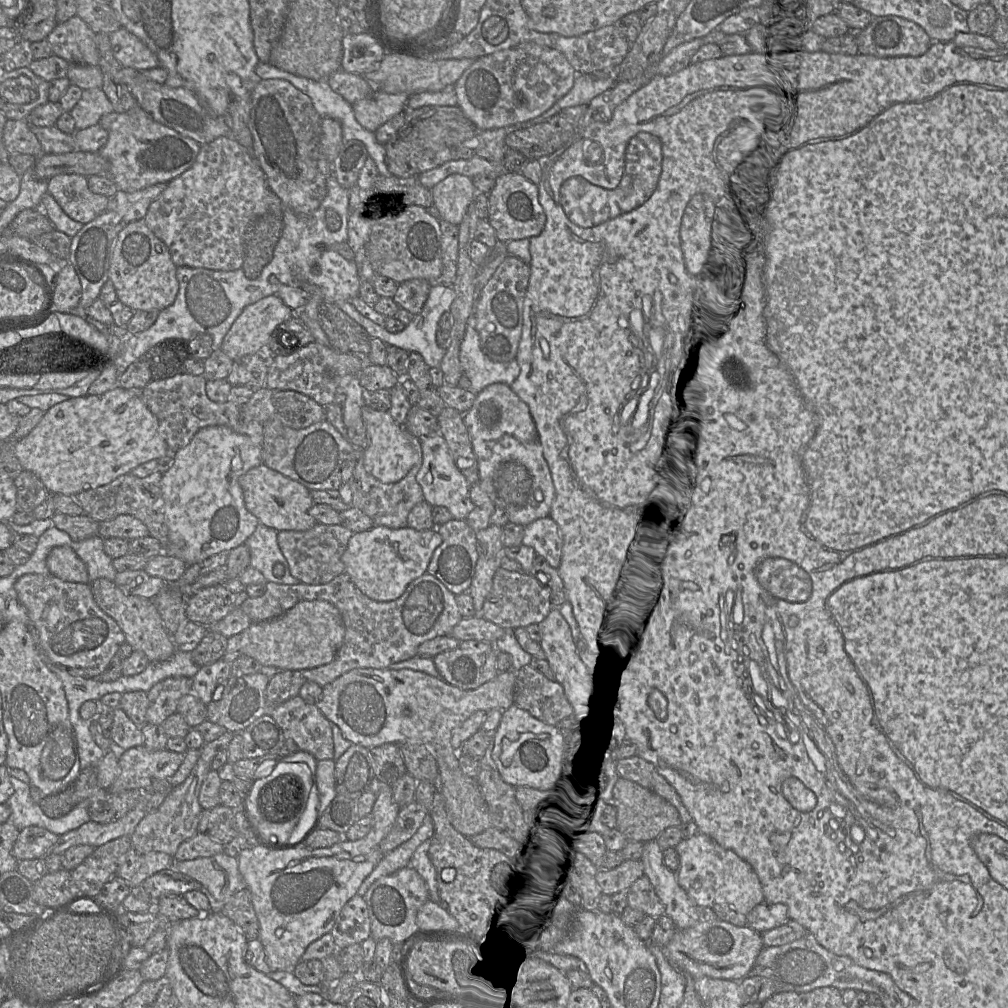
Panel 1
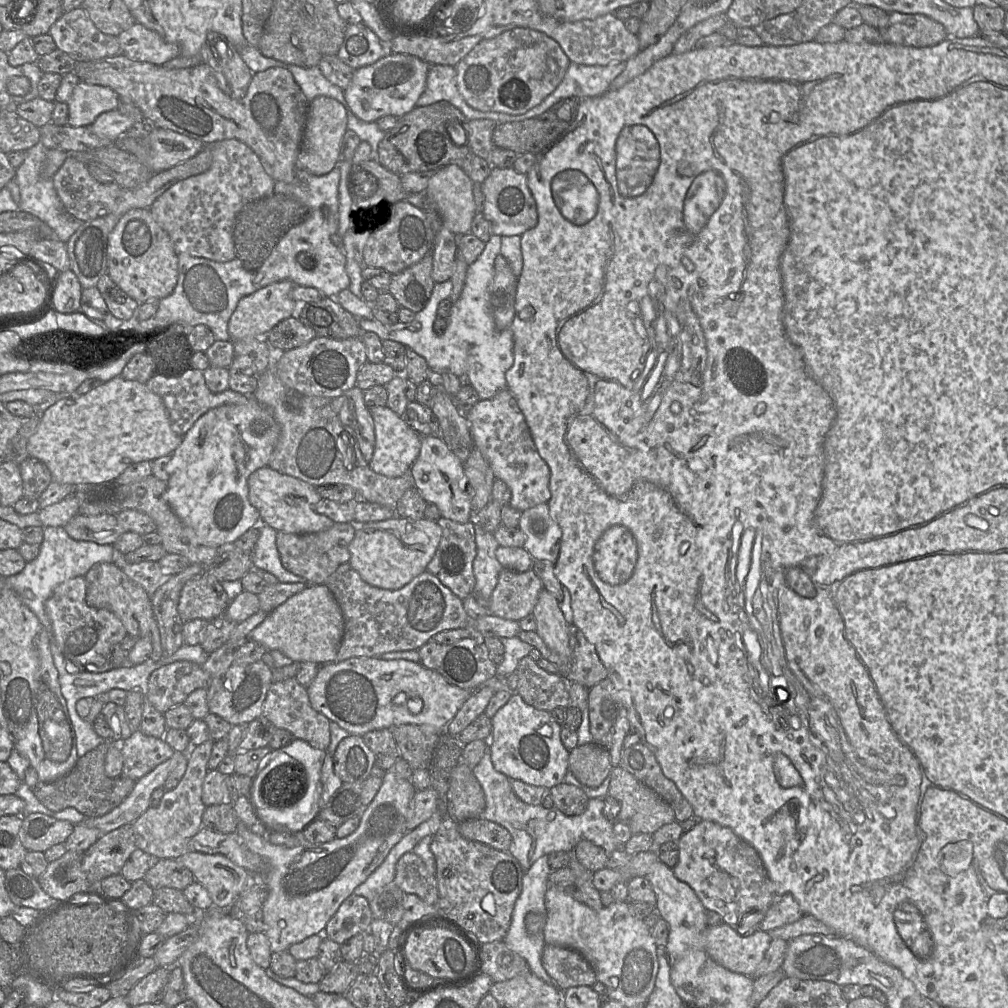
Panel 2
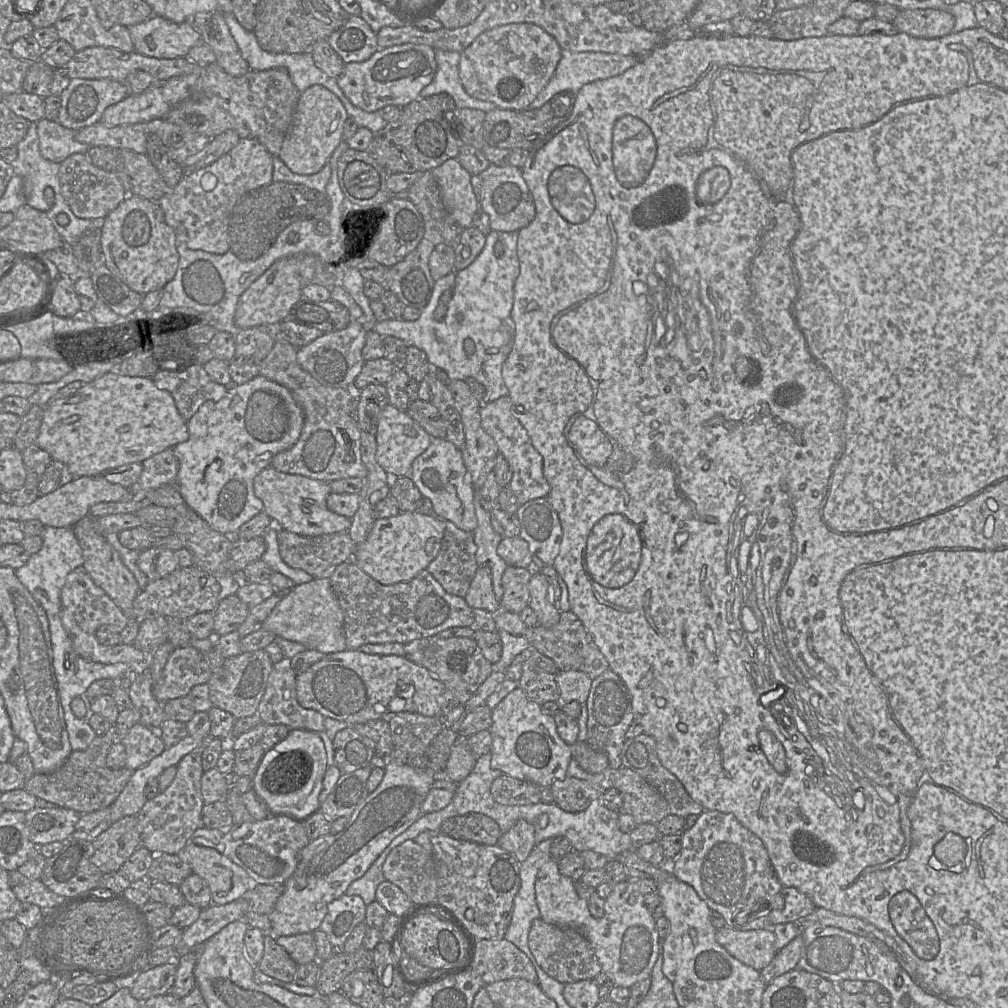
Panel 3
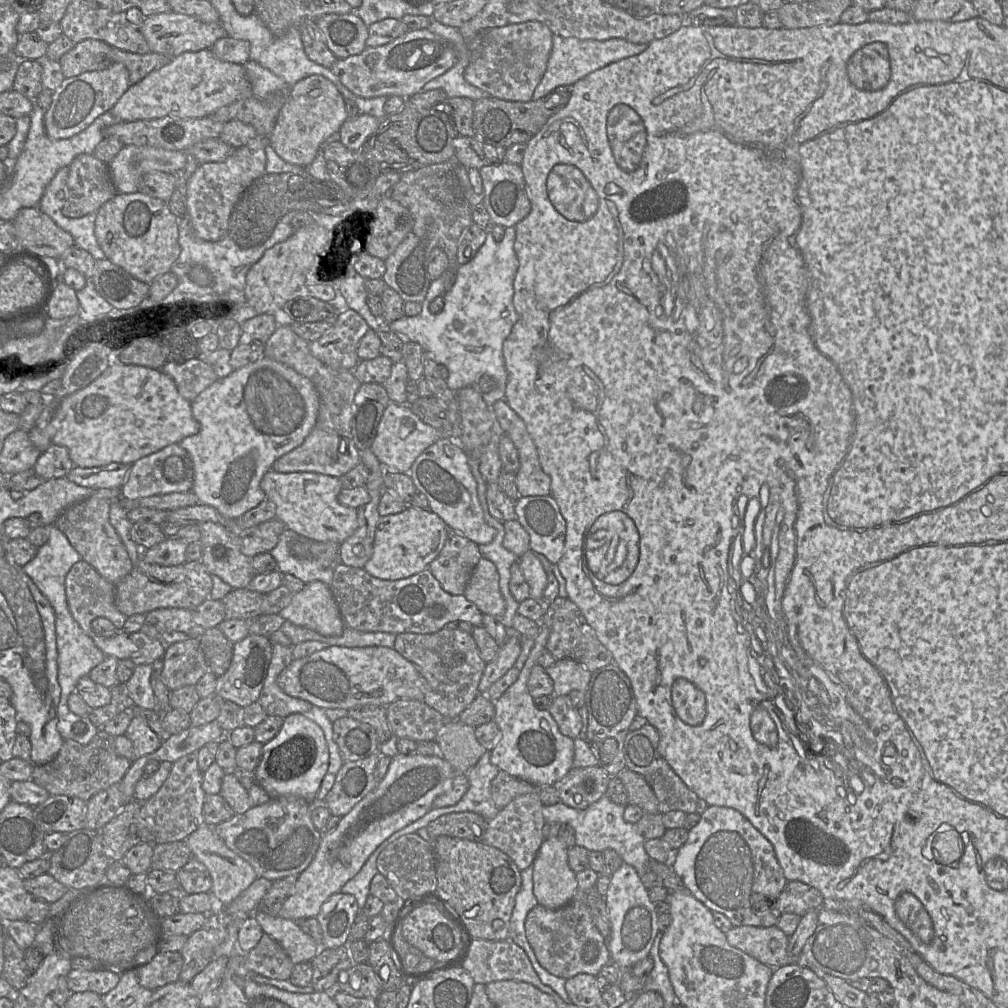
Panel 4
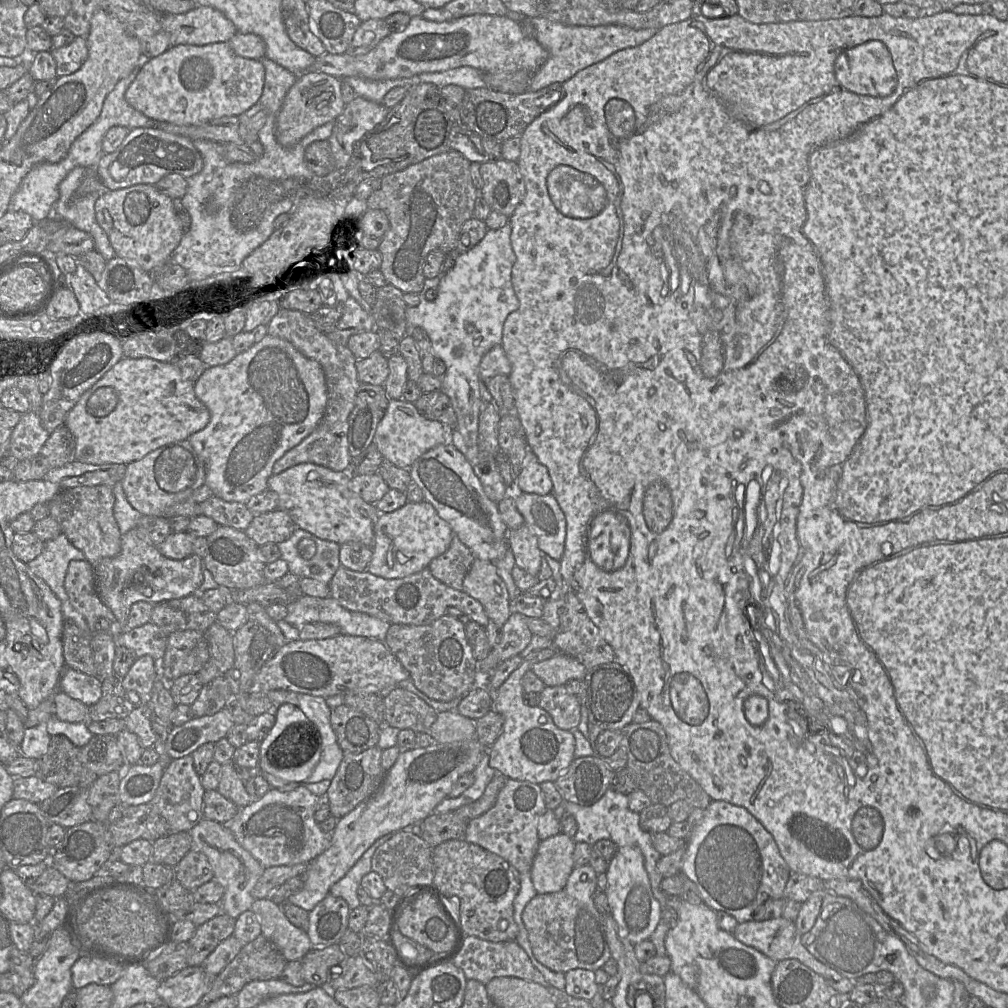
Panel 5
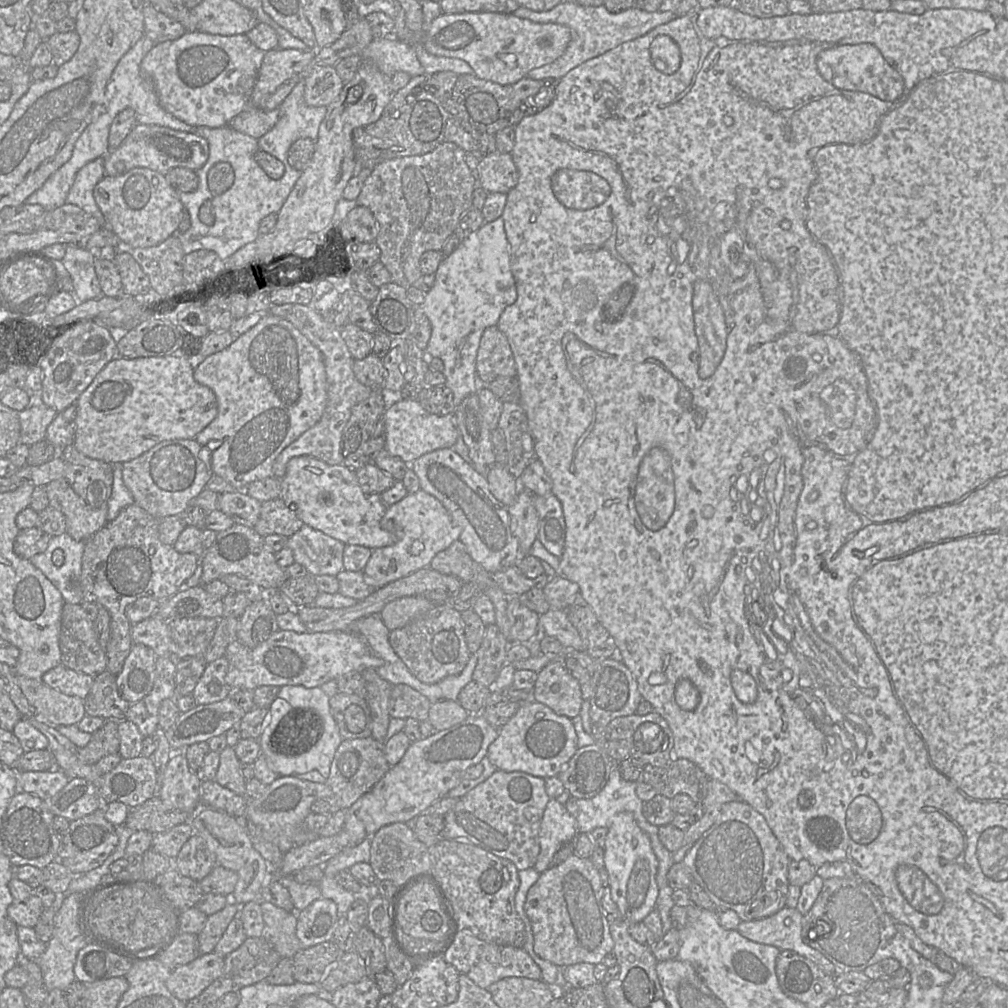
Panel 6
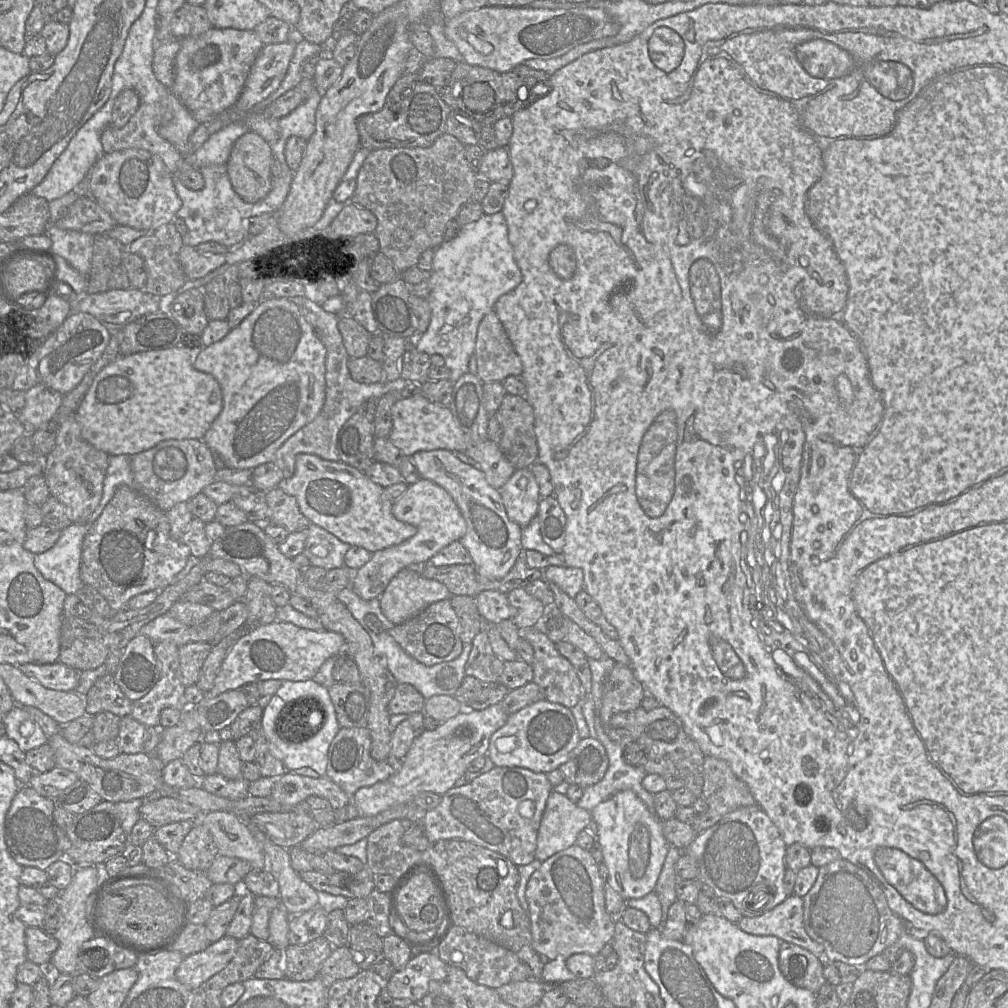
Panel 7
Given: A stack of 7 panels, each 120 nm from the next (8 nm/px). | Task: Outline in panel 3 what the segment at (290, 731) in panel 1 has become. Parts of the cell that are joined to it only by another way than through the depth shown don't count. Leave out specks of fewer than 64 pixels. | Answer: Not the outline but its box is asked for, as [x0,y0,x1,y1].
[257,657,325,732]

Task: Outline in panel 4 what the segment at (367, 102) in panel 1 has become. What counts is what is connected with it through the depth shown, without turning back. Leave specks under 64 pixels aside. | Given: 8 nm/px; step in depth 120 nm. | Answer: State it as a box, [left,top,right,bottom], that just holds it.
[331,29,457,98]

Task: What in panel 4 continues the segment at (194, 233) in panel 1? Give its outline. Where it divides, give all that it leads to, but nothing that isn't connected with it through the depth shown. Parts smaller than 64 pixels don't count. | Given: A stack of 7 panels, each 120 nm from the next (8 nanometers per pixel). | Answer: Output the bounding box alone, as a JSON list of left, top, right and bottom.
[186,136,268,242]

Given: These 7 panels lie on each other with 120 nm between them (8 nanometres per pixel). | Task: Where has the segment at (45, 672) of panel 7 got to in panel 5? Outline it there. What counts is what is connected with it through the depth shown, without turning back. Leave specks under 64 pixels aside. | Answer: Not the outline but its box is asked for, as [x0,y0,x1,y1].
[58,668,102,707]

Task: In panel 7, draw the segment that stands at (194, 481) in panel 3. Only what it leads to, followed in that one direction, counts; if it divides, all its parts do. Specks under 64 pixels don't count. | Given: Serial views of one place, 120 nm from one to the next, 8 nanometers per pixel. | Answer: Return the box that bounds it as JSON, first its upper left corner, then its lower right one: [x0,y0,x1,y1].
[194,298,326,470]

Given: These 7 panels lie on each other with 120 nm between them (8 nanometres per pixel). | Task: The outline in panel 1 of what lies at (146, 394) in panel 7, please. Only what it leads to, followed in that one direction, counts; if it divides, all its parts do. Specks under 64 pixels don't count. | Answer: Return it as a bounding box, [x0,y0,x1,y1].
[14,385,171,496]

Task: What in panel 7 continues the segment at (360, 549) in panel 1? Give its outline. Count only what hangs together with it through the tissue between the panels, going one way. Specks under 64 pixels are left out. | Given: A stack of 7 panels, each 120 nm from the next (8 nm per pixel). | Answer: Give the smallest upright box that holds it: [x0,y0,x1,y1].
[350,478,467,600]

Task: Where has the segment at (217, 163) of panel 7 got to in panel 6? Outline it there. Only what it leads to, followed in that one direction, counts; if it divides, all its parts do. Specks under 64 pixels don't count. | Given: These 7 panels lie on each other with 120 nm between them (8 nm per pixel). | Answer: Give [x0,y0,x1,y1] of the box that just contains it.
[178,126,301,260]

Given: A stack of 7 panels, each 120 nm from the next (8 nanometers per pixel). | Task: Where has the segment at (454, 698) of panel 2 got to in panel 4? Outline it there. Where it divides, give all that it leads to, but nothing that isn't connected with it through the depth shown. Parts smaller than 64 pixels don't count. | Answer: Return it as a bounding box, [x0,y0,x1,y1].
[279,646,428,709]

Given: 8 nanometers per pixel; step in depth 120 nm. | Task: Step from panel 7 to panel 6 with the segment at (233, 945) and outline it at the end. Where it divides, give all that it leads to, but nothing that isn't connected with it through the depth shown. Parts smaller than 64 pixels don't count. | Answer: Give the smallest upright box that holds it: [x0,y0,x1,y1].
[166,952,224,1002]

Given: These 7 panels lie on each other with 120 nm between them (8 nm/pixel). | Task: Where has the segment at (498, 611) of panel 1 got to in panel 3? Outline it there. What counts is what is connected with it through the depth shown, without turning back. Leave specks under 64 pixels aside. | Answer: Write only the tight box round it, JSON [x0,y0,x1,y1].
[500,566,532,614]

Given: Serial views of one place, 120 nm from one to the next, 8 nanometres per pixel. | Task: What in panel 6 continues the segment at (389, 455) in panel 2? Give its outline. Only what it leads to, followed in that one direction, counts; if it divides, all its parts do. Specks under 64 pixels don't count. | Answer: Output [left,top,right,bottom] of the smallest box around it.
[382,388,459,464]

